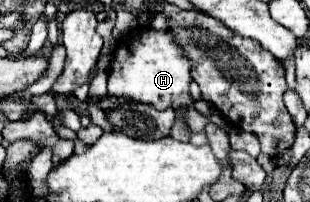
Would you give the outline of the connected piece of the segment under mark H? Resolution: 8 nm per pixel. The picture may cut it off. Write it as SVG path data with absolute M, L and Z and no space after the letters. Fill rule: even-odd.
M136 27L120 37L116 45L108 75L108 95L132 97L140 103L152 103L156 109L170 107L174 109L176 117L182 117L182 121L186 123L186 113L194 105L194 99L190 95L190 71L192 63L188 63L188 57L184 57L184 51L180 51L176 37L170 31Z

